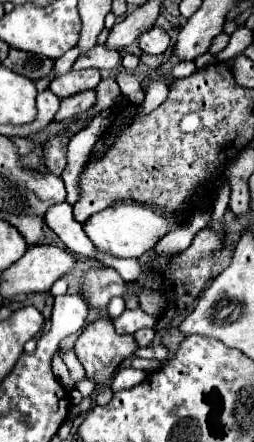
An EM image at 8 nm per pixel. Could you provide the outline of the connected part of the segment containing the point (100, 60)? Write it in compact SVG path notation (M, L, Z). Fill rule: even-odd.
M94 46L90 52L80 54L74 62L72 70L84 70L84 68L98 68L98 70L116 70L120 66L120 52L108 50L106 46Z

